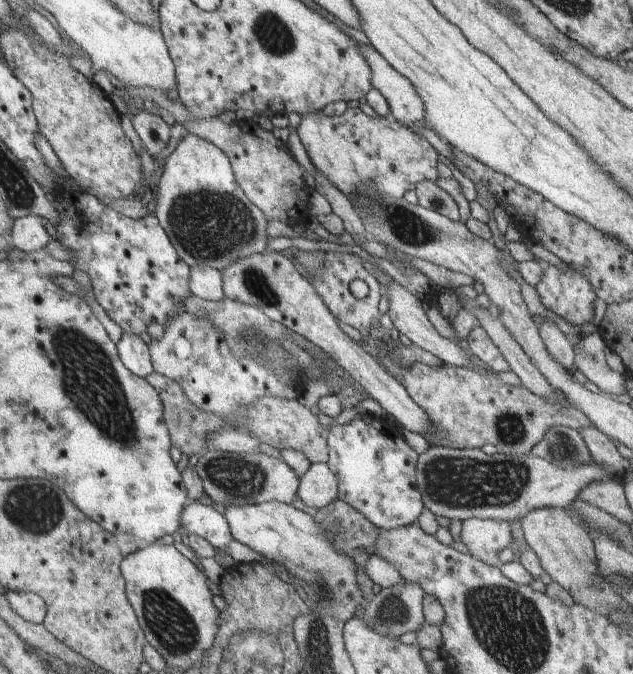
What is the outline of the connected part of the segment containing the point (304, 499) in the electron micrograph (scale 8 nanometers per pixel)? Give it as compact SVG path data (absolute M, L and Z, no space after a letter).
M311 464L300 480L299 505L308 511L318 511L324 506L331 507L339 496L339 480L328 464Z

